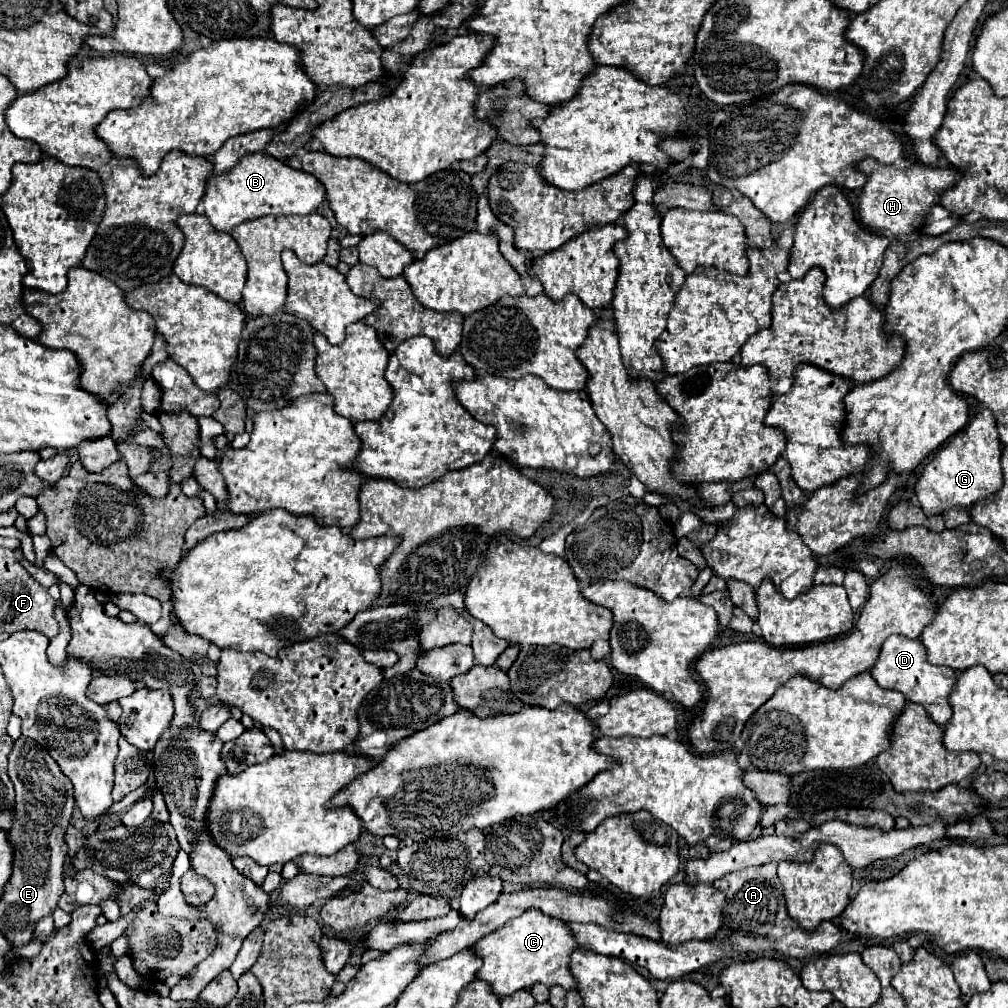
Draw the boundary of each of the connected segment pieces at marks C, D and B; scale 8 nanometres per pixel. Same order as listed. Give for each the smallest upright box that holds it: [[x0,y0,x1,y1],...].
[[474,909,578,997],[870,635,956,725],[202,151,326,233]]

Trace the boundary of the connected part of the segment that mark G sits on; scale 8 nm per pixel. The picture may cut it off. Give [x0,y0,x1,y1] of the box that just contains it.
[914,409,1002,515]

